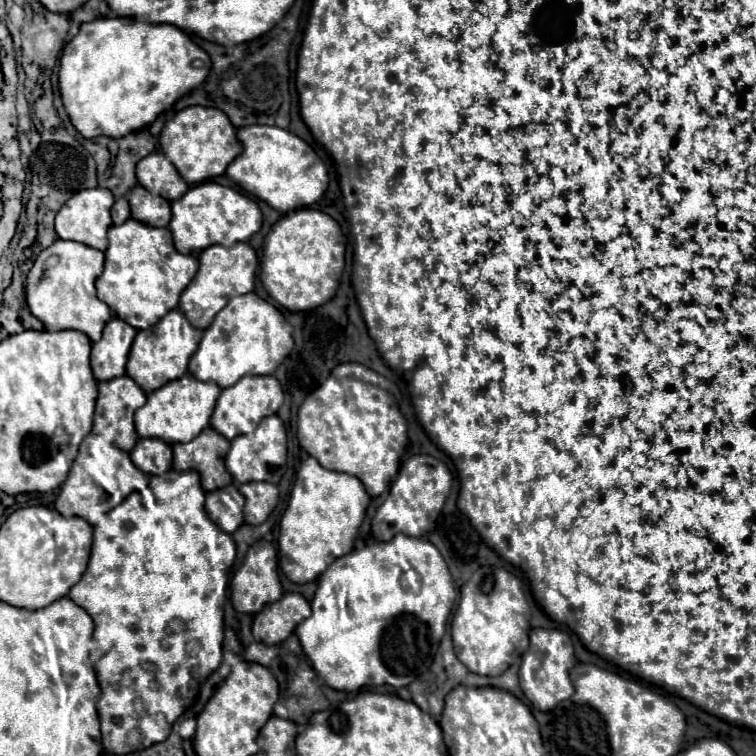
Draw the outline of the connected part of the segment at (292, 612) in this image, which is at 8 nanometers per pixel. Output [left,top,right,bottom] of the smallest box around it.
[253,593,311,645]

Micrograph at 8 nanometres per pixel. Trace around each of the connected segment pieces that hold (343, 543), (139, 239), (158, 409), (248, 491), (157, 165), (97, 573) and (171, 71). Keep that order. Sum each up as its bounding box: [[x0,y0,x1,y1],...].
[[279,457,369,583],[97,219,199,329],[135,375,221,445],[239,483,279,525],[137,153,189,201],[69,469,235,755],[59,17,211,139]]

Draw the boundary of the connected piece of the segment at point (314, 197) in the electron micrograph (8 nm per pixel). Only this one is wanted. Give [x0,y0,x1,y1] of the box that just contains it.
[227,125,329,213]

